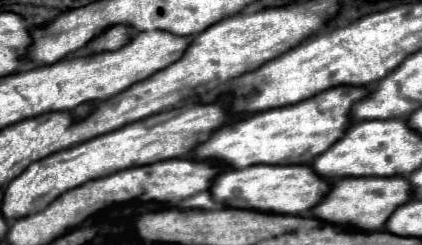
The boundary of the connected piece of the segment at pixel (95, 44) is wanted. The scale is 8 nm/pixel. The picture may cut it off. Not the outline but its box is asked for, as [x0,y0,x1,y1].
[88,25,130,53]

